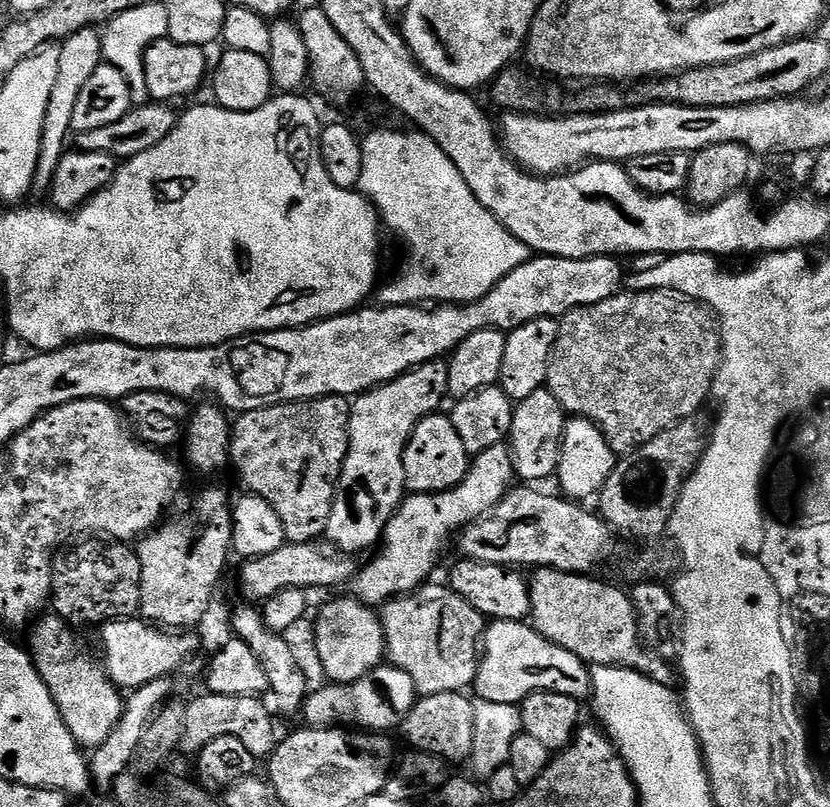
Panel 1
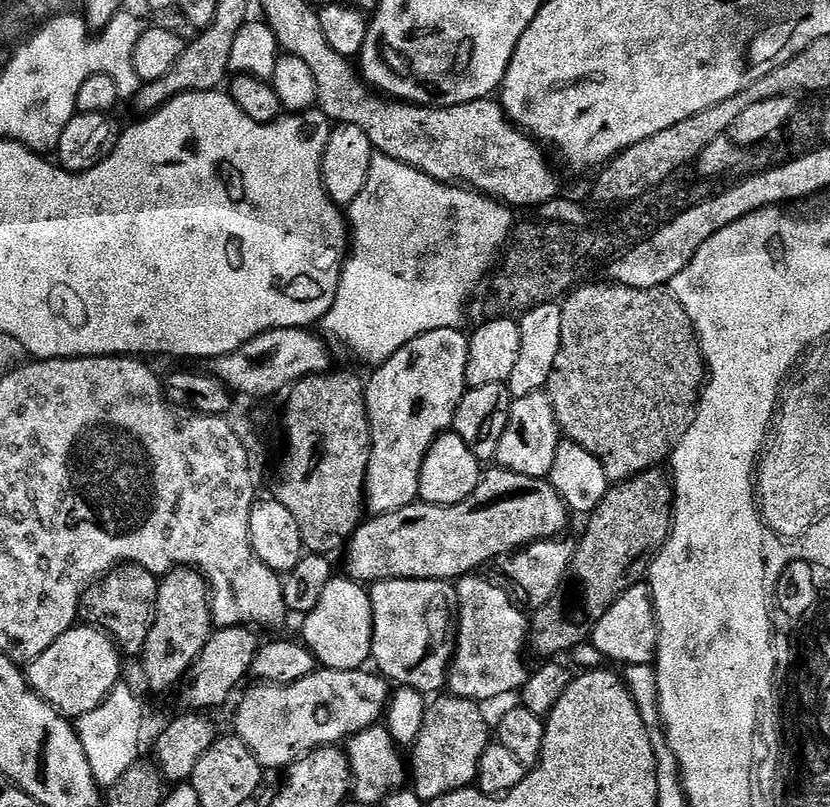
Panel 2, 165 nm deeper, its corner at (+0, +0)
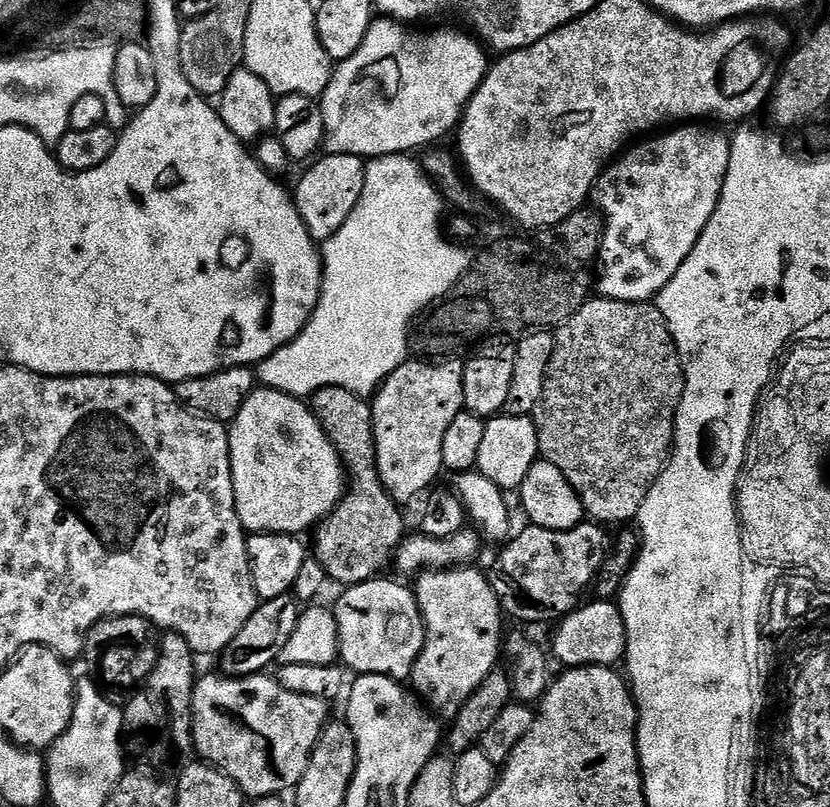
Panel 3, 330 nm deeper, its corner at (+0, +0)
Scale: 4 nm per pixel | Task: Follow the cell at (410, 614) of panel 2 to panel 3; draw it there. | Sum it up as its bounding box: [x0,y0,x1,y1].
[334,579,424,681]

